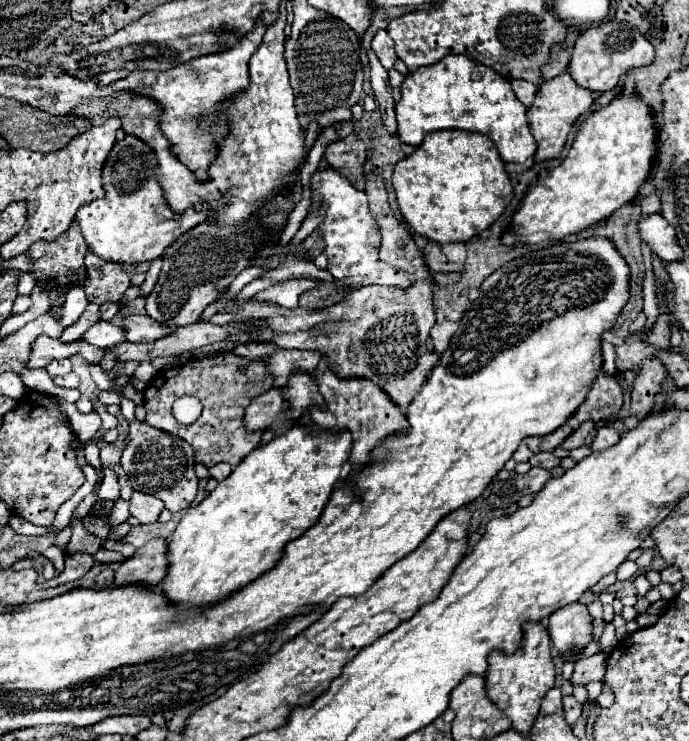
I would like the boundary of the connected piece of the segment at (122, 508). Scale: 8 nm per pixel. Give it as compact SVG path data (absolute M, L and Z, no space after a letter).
M117 499L115 501L115 505L113 505L113 511L111 511L111 515L109 515L109 523L113 525L113 527L117 527L117 525L121 525L121 523L125 523L127 519L129 519L129 501L125 501L125 499Z

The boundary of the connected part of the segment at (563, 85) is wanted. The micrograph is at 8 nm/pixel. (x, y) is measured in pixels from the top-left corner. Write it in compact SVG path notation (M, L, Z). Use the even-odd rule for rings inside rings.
M563 73L555 79L549 79L549 81L543 81L539 85L539 91L537 91L537 97L533 101L533 105L527 109L527 119L529 119L529 127L531 127L531 133L537 141L537 153L535 153L535 161L537 163L543 163L547 159L557 159L565 147L565 141L567 141L567 135L573 127L573 123L593 105L593 91L587 91L583 87L579 87L569 73Z

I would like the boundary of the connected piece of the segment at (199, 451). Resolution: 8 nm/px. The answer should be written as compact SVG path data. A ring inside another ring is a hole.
M221 353L221 355L213 355L213 357L205 357L205 359L189 359L187 363L183 365L177 365L173 369L167 369L167 371L159 371L157 377L151 381L151 385L147 387L145 391L145 409L147 409L147 423L151 427L157 427L157 429L163 429L167 433L173 433L177 437L183 437L195 451L195 461L197 463L203 463L207 467L213 467L215 463L229 463L229 465L239 465L261 441L261 435L263 431L257 431L257 433L249 433L245 427L243 427L243 413L247 409L247 405L251 403L251 399L263 391L267 391L271 387L271 375L267 371L267 365L263 359L243 359L243 357L237 357L233 353ZM237 367L247 367L245 373L241 373ZM181 395L193 395L197 397L201 403L203 403L203 413L201 417L193 423L193 425L181 425L177 423L177 419L173 417L171 413L171 407L173 407L173 401Z

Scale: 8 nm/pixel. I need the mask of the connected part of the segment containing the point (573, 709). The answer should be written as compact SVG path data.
M573 695L563 697L563 707L565 707L565 719L567 719L569 725L573 725L583 713L583 705Z

